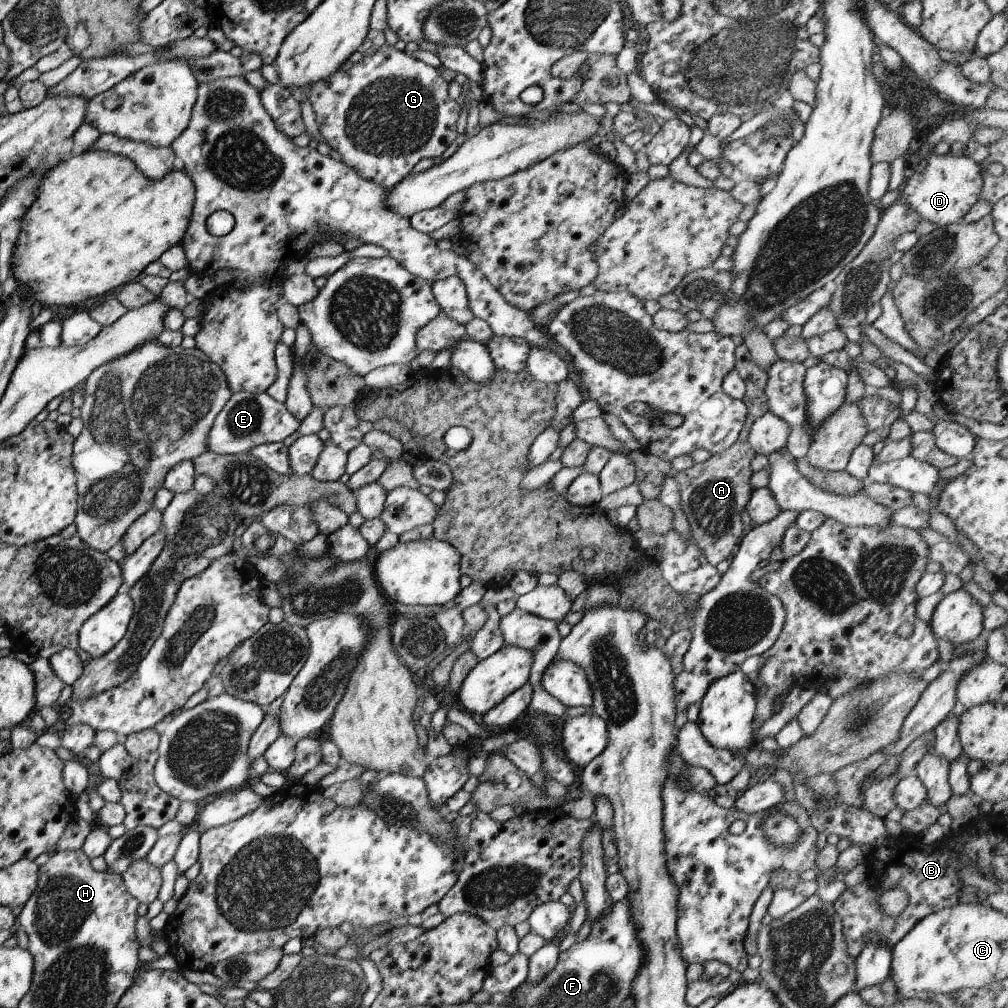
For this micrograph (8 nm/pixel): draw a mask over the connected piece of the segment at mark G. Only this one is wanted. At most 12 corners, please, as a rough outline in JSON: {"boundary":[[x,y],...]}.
{"boundary":[[385,43],[309,87],[321,136],[391,189],[458,135],[445,78]]}

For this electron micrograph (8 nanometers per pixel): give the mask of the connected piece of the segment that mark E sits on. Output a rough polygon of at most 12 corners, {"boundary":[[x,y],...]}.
{"boundary":[[265,392],[231,394],[207,451],[287,442],[299,422]]}

